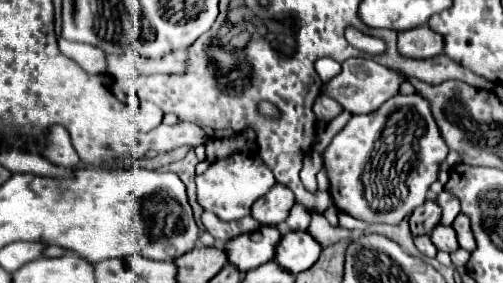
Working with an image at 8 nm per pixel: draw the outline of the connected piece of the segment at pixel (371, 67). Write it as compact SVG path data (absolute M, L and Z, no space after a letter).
M348 59L342 63L342 73L330 79L330 83L322 85L322 93L336 99L350 113L372 113L384 101L388 101L398 93L398 87L402 81L404 81L402 73L386 69L370 59Z

